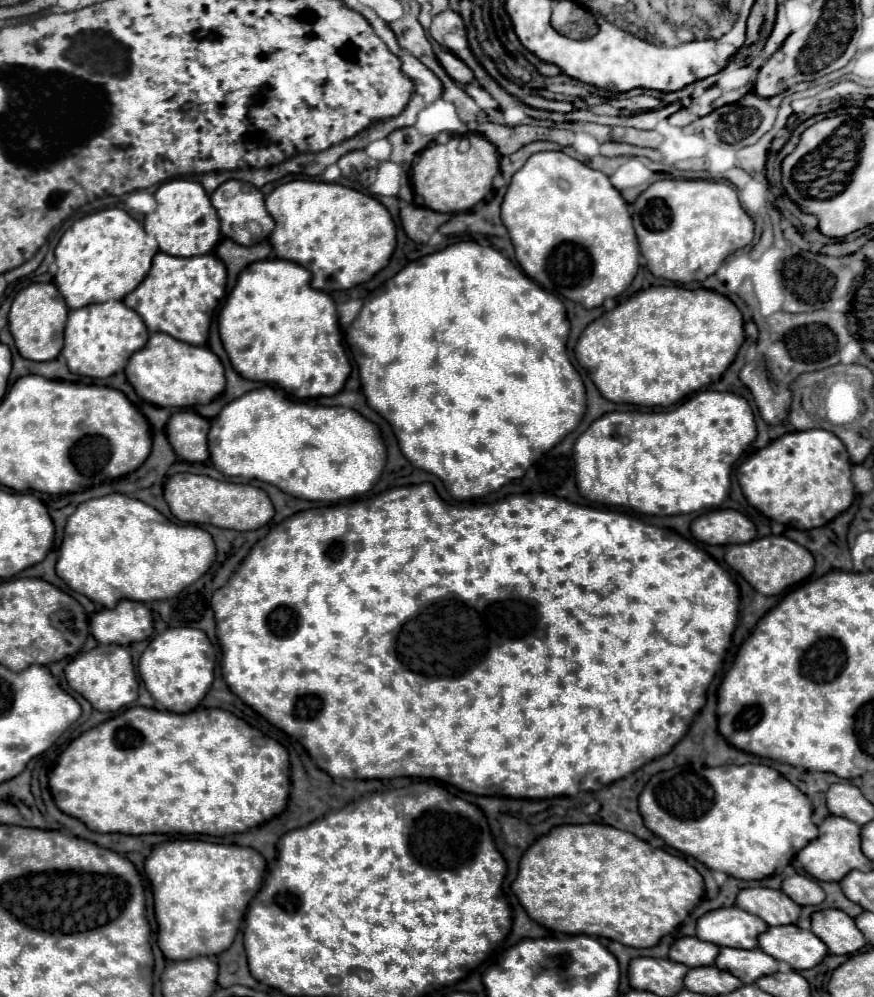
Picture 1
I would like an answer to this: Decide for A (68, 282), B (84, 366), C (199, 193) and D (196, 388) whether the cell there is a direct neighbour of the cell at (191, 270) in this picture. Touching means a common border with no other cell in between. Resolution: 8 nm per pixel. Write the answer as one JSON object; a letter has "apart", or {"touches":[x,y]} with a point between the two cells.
{"A":{"touches":[144,277]},"B":{"touches":[138,314]},"C":{"touches":[184,256]},"D":{"touches":[178,339]}}

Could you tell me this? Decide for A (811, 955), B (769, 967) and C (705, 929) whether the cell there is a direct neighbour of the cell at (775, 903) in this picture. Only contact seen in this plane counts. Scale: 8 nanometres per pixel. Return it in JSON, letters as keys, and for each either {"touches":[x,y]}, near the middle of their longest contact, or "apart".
{"A":{"touches":[782,924]},"B":"apart","C":{"touches":[752,914]}}

